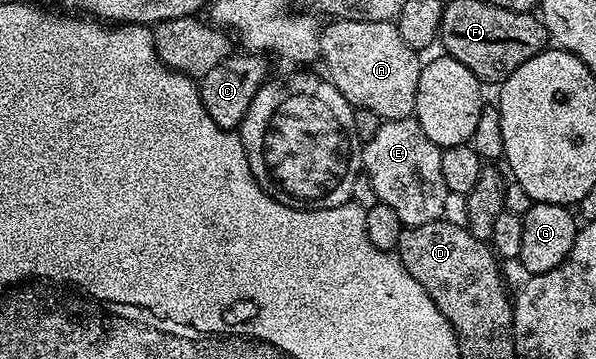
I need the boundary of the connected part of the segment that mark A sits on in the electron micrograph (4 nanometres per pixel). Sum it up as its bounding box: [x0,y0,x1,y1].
[320,18,423,121]

